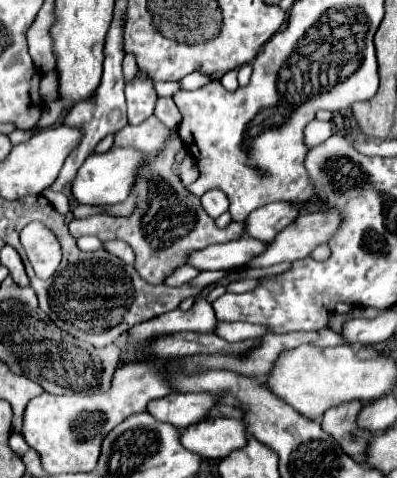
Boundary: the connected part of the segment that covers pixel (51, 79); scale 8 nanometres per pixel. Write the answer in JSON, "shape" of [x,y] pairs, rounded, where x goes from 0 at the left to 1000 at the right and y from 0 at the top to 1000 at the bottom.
{"shape":[[[128,146],[128,151],[108,155],[103,176],[98,176],[98,197],[108,209],[134,209],[134,205],[144,205],[139,192],[144,192],[144,151]]]}

